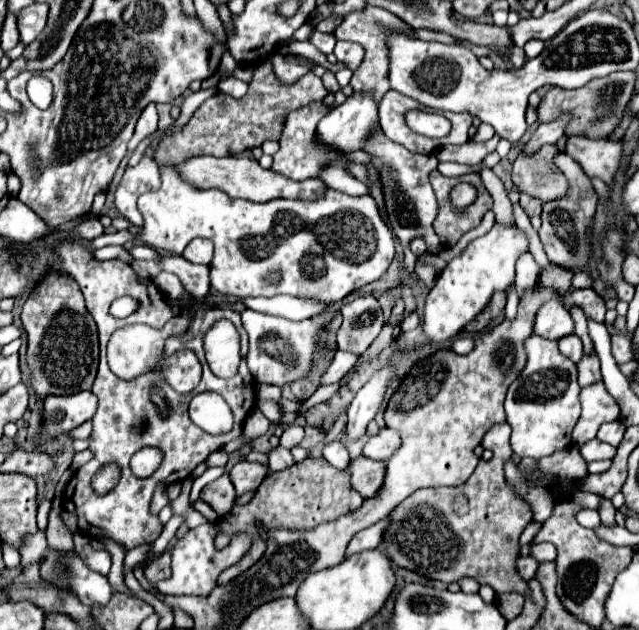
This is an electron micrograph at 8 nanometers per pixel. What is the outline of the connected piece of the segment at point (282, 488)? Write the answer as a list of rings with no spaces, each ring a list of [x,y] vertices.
[[[308,457],[300,463],[294,463],[292,467],[284,469],[284,471],[272,473],[270,477],[266,477],[262,481],[262,485],[258,487],[256,497],[252,497],[252,501],[248,501],[244,505],[236,503],[232,507],[232,511],[222,519],[222,531],[214,539],[216,547],[226,547],[230,543],[230,539],[240,533],[248,535],[252,539],[252,545],[250,545],[248,553],[236,565],[232,565],[220,573],[218,585],[226,585],[230,579],[240,575],[248,567],[252,567],[262,557],[262,551],[266,549],[266,541],[262,539],[260,529],[314,529],[320,523],[336,521],[338,517],[360,509],[362,503],[364,503],[364,497],[358,495],[358,491],[354,491],[350,487],[348,473],[338,471],[322,457]]]

